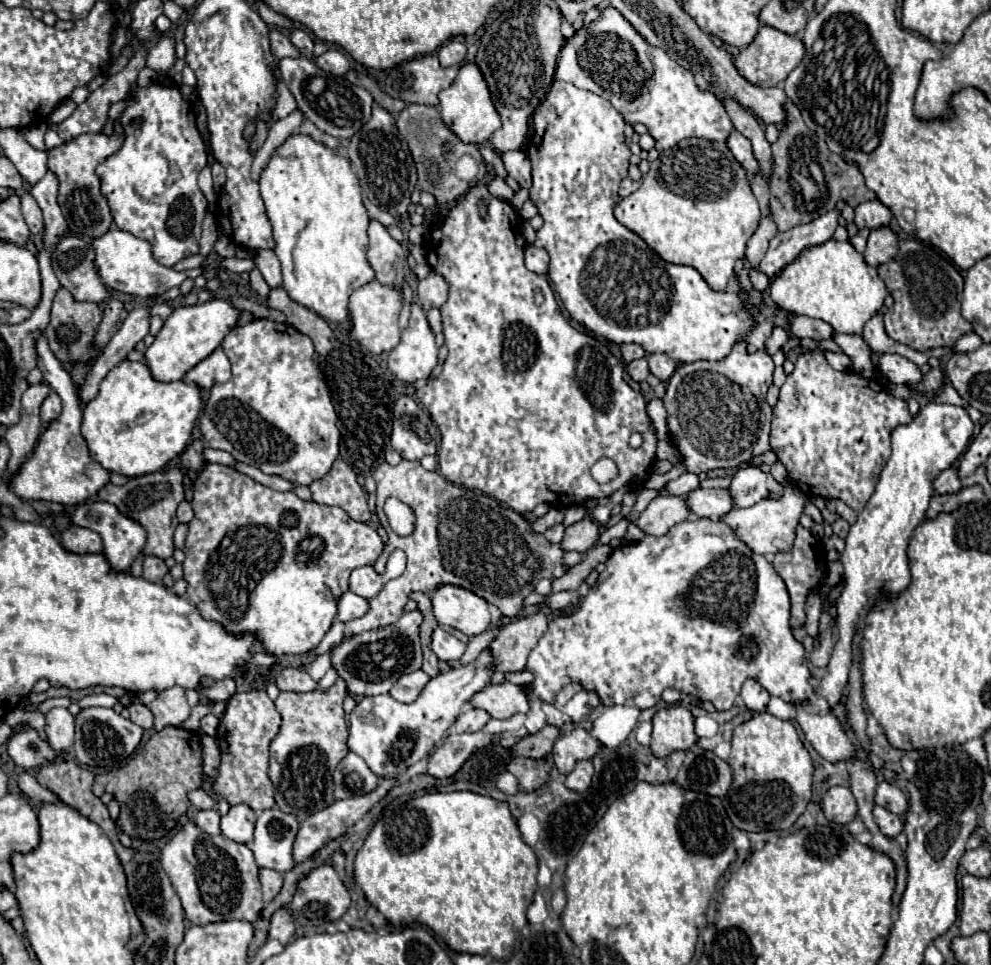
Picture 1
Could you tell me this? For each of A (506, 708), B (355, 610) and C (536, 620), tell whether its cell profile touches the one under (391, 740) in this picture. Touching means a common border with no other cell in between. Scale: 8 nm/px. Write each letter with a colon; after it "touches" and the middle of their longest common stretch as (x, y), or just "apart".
A: touches (477, 693)
B: apart
C: touches (494, 657)

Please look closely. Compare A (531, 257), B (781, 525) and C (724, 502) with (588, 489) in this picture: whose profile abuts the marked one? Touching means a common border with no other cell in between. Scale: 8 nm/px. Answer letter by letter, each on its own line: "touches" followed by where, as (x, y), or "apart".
A: touches (526, 266)
B: apart
C: apart

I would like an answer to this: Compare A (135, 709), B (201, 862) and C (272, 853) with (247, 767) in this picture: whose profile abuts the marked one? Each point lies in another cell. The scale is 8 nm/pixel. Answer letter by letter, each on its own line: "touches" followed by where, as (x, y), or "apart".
A: apart
B: apart
C: touches (266, 809)

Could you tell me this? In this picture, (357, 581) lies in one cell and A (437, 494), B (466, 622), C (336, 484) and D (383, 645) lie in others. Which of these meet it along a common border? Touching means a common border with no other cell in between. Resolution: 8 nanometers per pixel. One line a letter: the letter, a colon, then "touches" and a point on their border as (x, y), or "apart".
A: touches (380, 591)
B: apart
C: apart
D: apart

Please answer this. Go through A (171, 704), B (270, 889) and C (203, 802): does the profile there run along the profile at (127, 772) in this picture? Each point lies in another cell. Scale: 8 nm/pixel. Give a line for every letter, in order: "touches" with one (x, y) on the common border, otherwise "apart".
A: touches (166, 726)
B: apart
C: touches (190, 792)

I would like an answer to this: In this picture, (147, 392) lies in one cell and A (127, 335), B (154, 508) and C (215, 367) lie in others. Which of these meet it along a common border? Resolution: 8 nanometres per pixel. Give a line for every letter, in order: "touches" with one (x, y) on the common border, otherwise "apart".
A: touches (101, 381)
B: touches (150, 473)
C: touches (194, 383)

